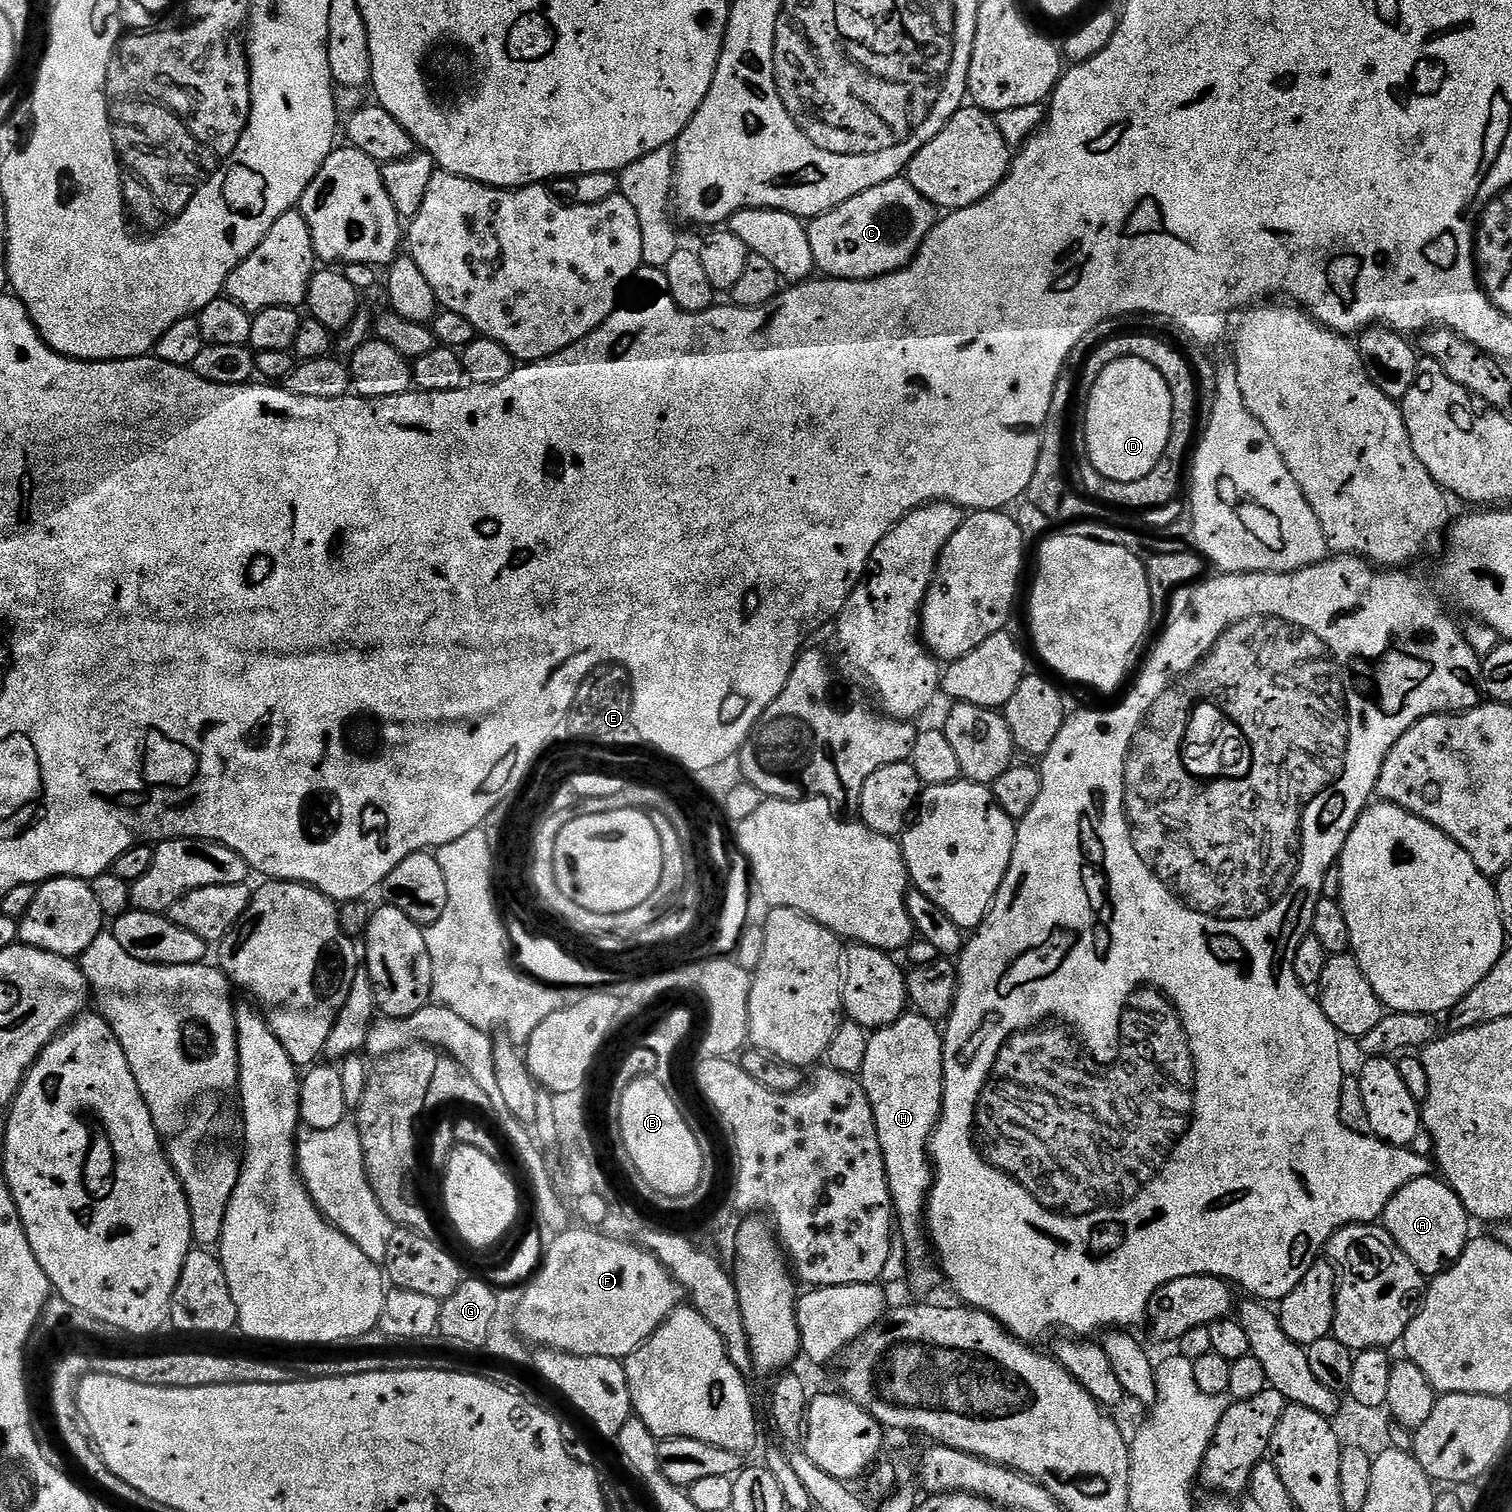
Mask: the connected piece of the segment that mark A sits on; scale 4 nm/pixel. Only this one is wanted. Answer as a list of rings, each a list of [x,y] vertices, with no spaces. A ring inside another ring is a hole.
[[[1429,1174],[1419,1176],[1418,1179],[1410,1181],[1402,1190],[1398,1190],[1390,1198],[1382,1217],[1382,1227],[1390,1234],[1390,1238],[1418,1266],[1418,1270],[1426,1278],[1435,1278],[1452,1264],[1462,1254],[1462,1250],[1468,1245],[1470,1233],[1468,1233],[1470,1217],[1464,1208],[1464,1203],[1458,1198],[1458,1194],[1451,1186],[1445,1184],[1443,1179]]]

